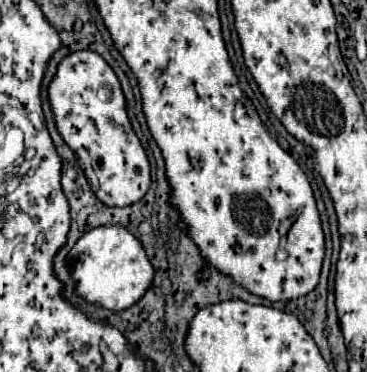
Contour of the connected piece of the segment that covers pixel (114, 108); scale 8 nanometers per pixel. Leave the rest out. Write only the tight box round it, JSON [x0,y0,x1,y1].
[48,50,152,206]

